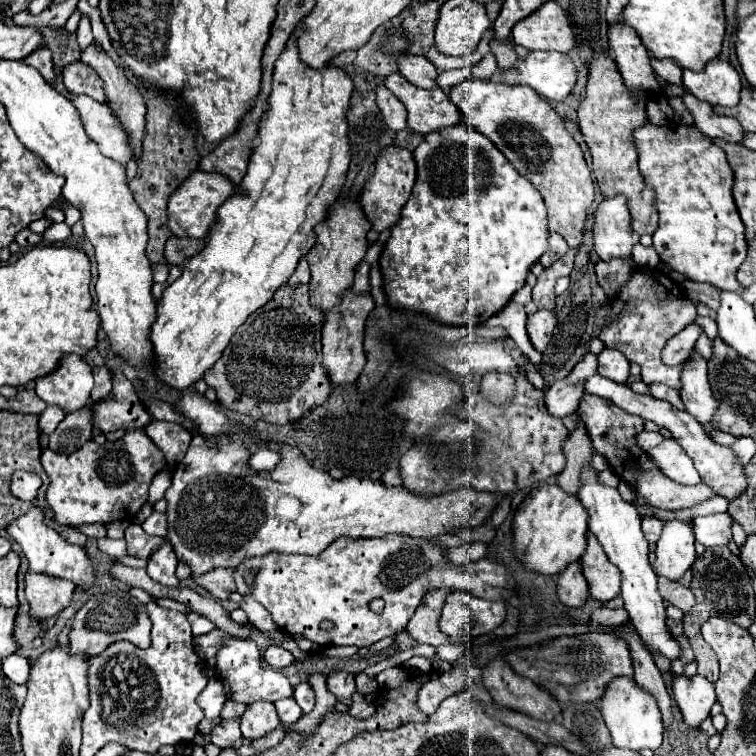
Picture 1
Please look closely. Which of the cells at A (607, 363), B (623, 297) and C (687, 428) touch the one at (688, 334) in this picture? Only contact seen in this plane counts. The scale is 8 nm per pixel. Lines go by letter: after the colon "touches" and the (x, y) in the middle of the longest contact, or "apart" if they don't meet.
A: apart
B: touches (666, 342)
C: apart

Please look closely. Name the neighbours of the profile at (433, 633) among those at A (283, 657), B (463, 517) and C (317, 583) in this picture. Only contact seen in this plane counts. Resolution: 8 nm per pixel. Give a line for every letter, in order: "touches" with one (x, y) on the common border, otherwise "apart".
A: apart
B: apart
C: touches (421, 601)

